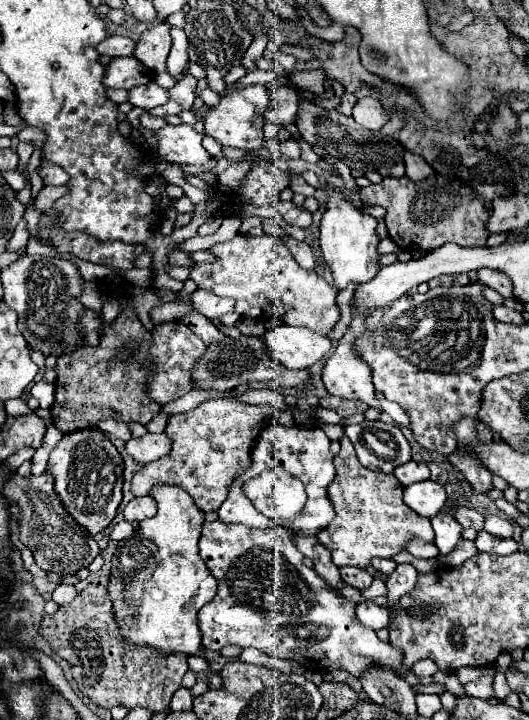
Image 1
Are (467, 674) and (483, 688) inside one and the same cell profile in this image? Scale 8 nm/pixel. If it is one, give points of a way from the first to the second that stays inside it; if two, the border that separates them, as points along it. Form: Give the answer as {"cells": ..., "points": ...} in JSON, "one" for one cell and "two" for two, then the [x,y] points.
{"cells":"two","points":[[464,685],[474,682],[475,680],[478,680],[486,671],[489,670],[489,668]]}

